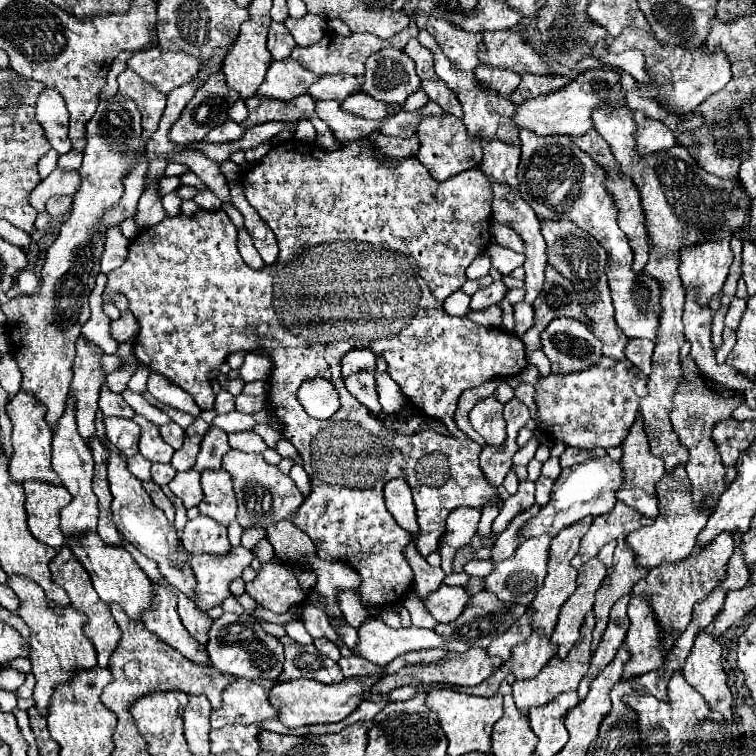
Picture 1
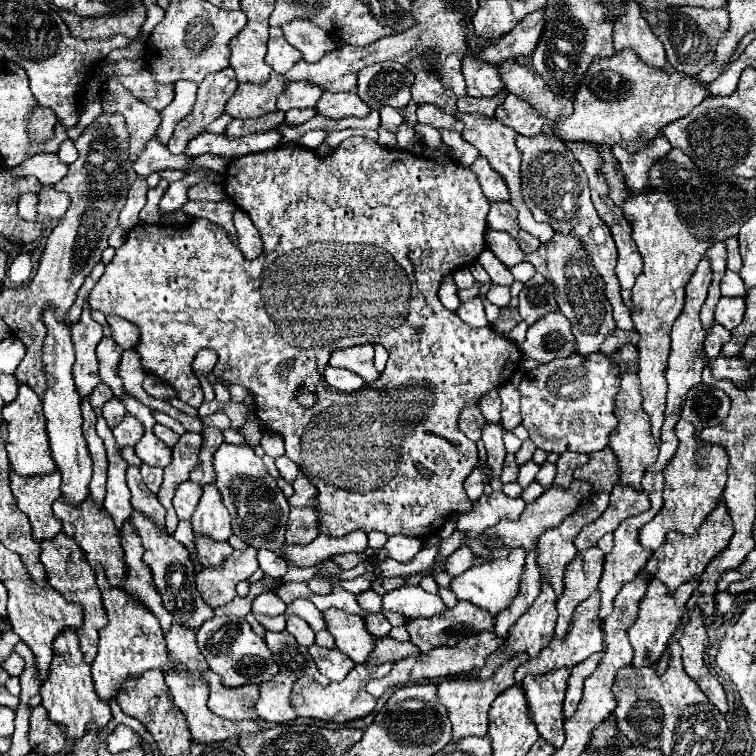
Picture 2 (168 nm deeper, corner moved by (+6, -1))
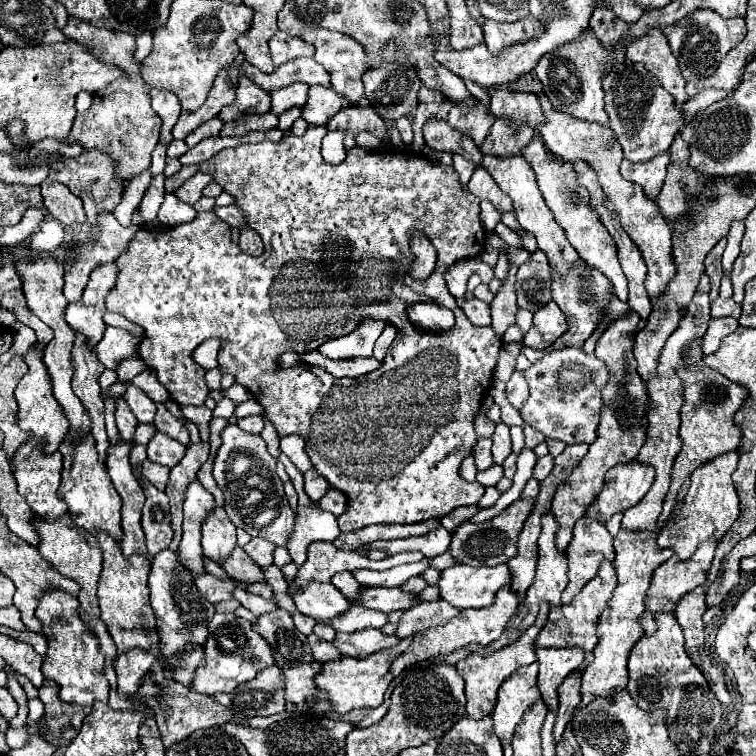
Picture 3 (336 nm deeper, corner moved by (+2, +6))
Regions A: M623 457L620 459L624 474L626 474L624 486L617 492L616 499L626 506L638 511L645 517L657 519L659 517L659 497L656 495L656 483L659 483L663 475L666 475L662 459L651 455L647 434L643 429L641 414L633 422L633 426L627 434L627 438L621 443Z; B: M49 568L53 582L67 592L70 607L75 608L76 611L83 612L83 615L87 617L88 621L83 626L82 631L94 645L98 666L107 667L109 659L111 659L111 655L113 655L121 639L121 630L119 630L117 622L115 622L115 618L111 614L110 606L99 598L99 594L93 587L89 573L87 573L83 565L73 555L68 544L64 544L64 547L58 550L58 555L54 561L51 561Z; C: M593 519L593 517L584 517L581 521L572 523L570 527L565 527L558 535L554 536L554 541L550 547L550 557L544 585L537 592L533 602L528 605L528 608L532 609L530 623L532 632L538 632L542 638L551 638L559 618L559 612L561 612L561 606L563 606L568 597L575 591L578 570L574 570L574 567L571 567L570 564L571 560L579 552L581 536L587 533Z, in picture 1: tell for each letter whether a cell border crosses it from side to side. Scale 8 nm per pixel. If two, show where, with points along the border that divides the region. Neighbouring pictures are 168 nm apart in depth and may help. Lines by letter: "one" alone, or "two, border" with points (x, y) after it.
A: one
B: one
C: one

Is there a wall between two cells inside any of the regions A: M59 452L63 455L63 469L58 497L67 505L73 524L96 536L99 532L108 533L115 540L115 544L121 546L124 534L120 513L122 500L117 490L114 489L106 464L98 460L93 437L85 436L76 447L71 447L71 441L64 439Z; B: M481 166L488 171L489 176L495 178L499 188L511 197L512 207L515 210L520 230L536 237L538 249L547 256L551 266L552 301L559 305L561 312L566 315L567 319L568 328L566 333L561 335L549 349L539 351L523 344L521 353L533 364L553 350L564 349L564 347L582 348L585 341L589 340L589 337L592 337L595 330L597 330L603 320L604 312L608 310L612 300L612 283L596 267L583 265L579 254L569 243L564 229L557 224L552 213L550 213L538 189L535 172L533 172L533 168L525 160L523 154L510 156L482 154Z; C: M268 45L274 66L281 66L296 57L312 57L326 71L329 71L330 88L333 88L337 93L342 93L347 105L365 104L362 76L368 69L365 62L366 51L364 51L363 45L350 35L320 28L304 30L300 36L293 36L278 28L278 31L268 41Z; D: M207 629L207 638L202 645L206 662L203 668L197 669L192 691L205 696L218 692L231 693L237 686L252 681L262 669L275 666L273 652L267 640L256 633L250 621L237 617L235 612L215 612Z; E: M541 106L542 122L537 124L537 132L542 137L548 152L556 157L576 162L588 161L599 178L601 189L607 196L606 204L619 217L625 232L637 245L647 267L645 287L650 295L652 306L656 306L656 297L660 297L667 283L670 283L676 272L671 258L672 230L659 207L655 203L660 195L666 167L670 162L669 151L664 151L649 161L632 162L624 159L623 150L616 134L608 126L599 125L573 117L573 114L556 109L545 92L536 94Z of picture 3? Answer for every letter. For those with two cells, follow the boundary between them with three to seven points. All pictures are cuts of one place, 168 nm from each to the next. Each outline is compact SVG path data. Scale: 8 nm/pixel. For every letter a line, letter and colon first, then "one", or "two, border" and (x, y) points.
A: one
B: two, border (582, 265), (575, 263), (563, 273), (555, 267), (551, 268)
C: two, border (300, 35), (313, 47), (313, 57)
D: one
E: two, border (623, 157), (619, 165), (620, 174), (638, 184), (654, 200)

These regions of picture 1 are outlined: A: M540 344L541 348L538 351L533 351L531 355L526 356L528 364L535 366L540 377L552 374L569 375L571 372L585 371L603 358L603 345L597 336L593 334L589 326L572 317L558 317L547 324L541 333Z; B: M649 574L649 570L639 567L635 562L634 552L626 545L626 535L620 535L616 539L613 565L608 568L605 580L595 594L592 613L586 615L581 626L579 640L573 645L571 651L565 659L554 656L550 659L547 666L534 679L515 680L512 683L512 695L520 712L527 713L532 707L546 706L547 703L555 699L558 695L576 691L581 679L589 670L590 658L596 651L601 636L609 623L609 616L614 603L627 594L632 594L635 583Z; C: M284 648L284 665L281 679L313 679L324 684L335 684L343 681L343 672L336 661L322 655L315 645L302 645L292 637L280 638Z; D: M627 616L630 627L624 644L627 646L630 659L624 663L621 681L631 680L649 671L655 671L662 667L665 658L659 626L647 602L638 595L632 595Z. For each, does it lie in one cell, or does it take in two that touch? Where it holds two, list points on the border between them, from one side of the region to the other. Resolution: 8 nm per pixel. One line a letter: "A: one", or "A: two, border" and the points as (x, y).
A: two, border (541, 347), (542, 352), (550, 361), (552, 373)
B: two, border (592, 612), (595, 621), (589, 647), (592, 652)
C: one
D: one

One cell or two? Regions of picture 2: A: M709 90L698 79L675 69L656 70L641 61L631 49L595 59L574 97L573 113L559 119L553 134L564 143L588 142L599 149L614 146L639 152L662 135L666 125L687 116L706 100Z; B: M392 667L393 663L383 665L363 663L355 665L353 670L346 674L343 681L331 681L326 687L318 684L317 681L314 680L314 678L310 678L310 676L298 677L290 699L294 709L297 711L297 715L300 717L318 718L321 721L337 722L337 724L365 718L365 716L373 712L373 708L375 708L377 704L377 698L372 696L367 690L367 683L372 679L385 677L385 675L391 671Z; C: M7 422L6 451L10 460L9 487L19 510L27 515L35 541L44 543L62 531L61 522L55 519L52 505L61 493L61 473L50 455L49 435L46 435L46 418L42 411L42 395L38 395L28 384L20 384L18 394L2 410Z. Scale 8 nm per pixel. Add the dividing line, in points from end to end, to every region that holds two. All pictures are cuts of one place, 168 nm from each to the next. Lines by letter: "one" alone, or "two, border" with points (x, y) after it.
A: one
B: one
C: two, border (11, 468), (23, 476), (47, 474), (55, 468)

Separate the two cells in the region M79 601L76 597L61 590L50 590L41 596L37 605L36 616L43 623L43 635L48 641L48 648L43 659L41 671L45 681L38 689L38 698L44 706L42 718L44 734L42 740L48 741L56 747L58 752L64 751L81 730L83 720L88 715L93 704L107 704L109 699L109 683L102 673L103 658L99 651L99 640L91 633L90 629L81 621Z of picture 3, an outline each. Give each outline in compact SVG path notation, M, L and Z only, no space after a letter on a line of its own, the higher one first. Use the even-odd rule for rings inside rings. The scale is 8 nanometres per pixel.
M50 590L41 596L37 605L36 616L43 623L43 635L48 641L48 648L43 659L41 671L45 680L58 686L58 696L65 704L77 705L80 708L93 708L93 704L107 704L109 699L109 683L102 673L103 658L99 651L99 640L81 621L79 601L76 597L61 590Z
M47 680L38 689L38 694L44 706L42 740L48 741L58 752L64 751L77 737L89 709L61 702L58 686Z

